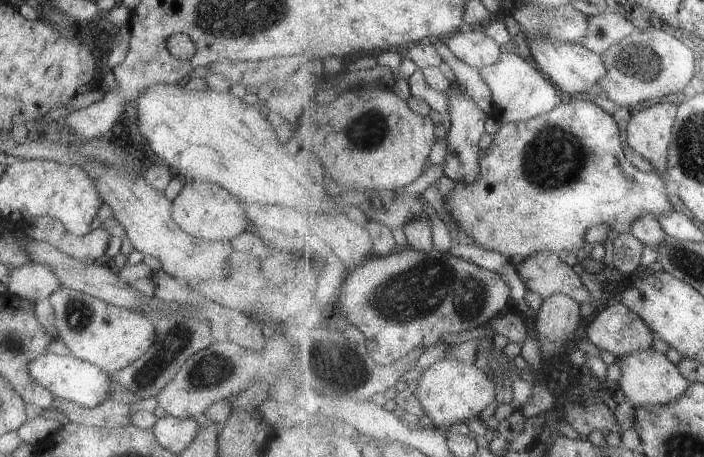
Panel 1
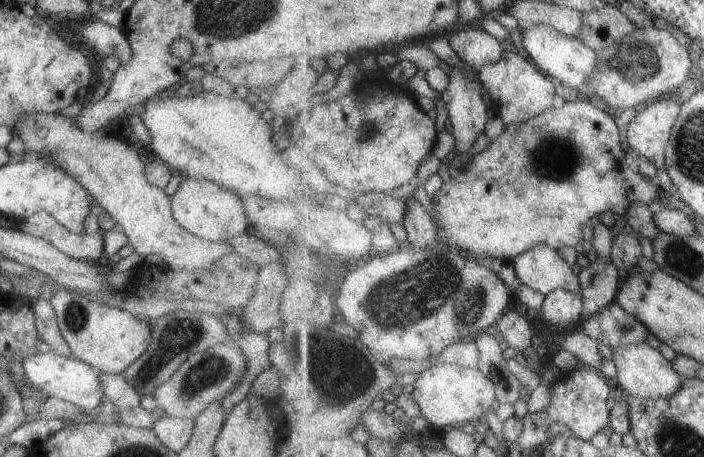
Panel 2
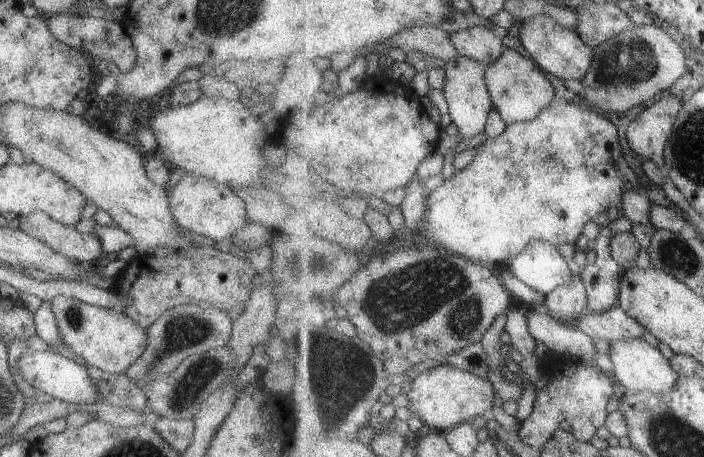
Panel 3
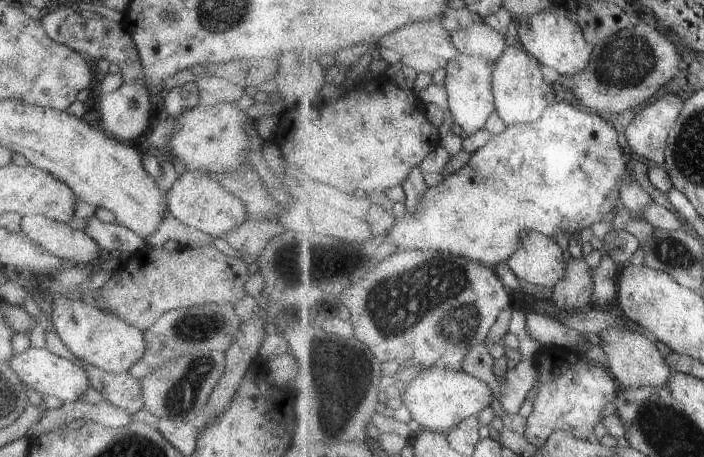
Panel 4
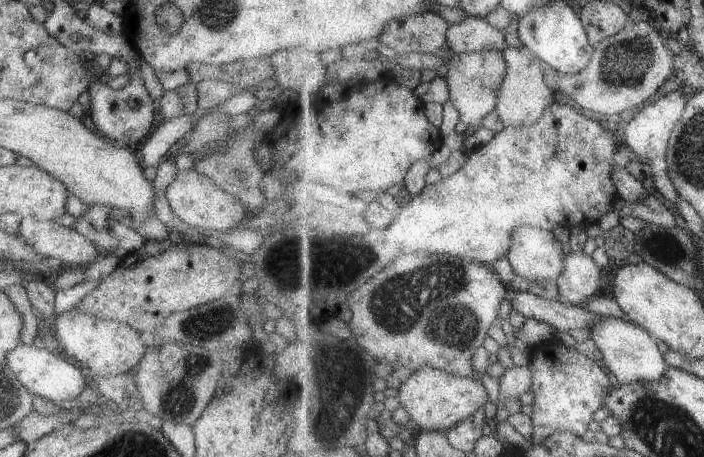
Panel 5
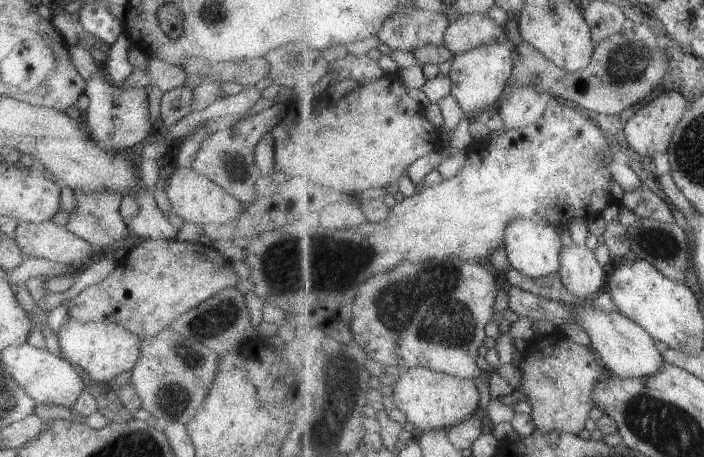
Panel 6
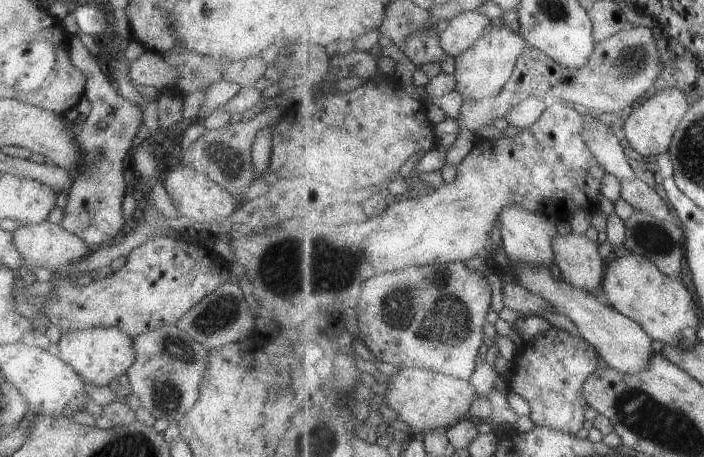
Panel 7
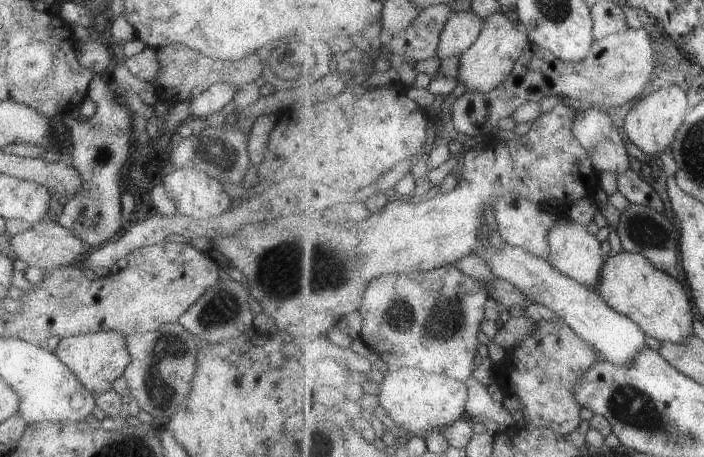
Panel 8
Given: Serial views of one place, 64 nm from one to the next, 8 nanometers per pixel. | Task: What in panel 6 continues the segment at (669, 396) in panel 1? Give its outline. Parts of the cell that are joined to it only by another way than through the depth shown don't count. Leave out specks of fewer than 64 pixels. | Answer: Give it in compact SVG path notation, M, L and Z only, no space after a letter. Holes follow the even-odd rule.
M585 302L579 306L567 304L577 312L577 323L586 331L592 348L610 374L619 378L645 378L661 372L666 364L662 352L657 350L653 336L641 324L621 312L596 310L590 302L589 307L585 305Z

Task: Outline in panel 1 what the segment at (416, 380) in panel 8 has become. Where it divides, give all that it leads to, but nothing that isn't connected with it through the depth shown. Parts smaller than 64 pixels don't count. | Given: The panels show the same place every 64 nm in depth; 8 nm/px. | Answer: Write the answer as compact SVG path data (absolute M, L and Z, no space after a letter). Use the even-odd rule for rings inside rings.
M444 358L429 366L421 376L417 399L433 426L445 430L449 425L478 419L479 414L497 400L497 386L493 378L475 363L466 364L458 359Z

